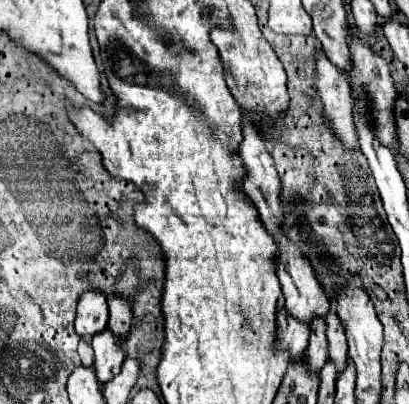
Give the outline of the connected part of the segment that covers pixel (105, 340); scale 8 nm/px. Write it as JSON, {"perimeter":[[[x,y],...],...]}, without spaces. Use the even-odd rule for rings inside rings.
{"perimeter":[[[103,330],[103,334],[95,334],[91,346],[95,350],[93,370],[97,374],[97,380],[105,384],[115,374],[119,374],[121,362],[125,360],[125,352],[121,346],[115,346],[115,338],[111,338],[109,330]]]}

